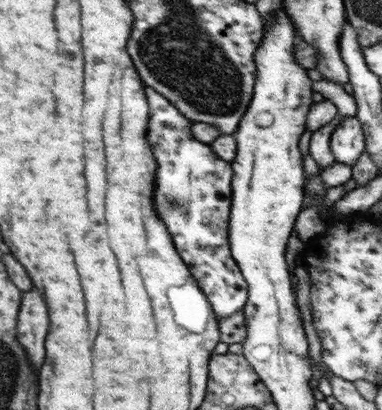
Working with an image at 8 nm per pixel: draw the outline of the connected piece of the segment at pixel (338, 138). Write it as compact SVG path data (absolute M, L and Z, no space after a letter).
M345 116L332 133L330 148L337 162L353 166L365 151L365 134L355 116Z

